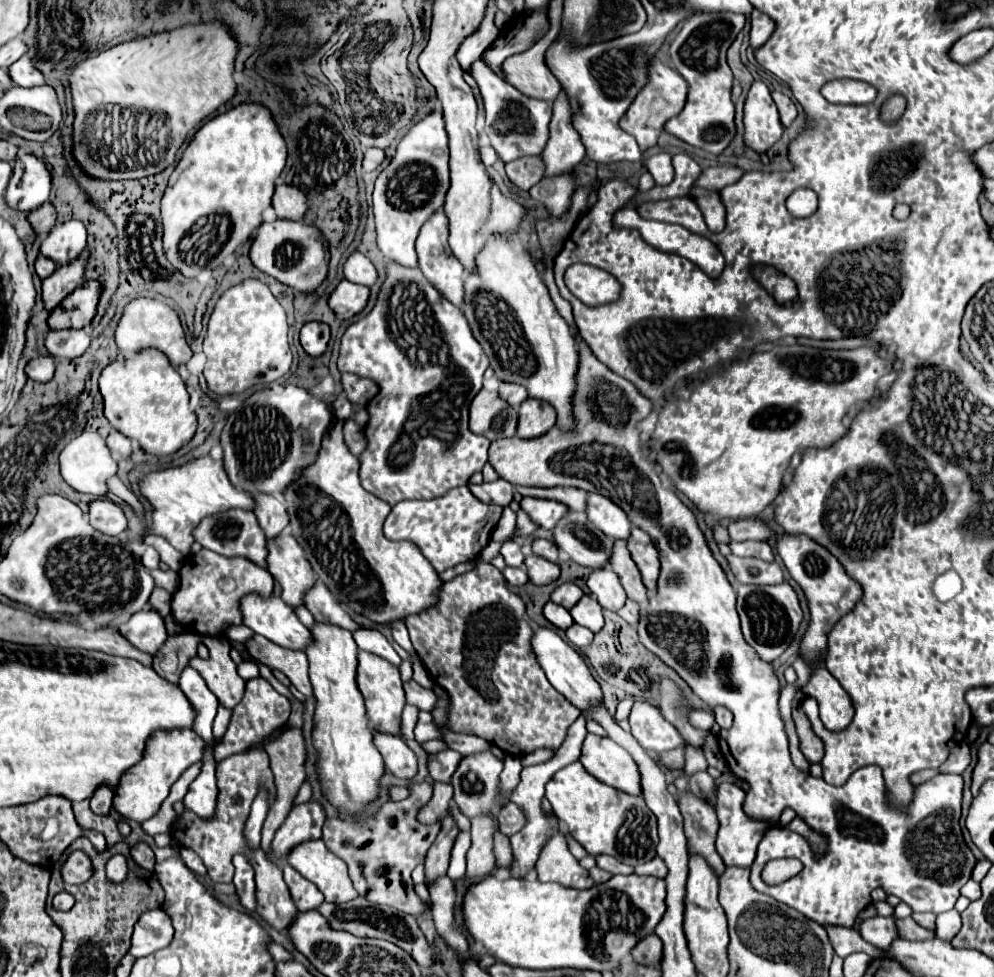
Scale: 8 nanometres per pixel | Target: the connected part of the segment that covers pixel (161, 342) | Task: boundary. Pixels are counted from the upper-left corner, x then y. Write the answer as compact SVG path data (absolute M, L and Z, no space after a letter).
M137 298L125 306L123 318L119 320L119 326L115 332L115 340L123 354L137 354L145 348L157 348L169 358L169 362L175 368L181 364L187 364L193 356L193 350L187 344L177 312L171 310L167 304L159 300L151 300L151 298Z

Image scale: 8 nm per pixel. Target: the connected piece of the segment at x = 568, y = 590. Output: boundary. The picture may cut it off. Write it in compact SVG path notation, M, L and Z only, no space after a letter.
M567 582L567 584L561 584L561 586L557 586L557 588L553 590L551 600L557 602L557 604L561 604L563 608L571 610L571 608L581 600L581 596L583 596L583 590L581 590L577 584Z

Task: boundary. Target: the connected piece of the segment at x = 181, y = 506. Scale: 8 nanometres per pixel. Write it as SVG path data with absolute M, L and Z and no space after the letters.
M211 456L193 460L181 468L147 474L141 482L141 496L153 506L147 534L153 532L167 538L167 542L175 546L183 556L189 554L191 544L195 542L195 524L199 524L203 518L229 512L233 508L241 508L247 512L253 512L255 508L255 500L249 494L233 488L223 470L223 462L215 462Z

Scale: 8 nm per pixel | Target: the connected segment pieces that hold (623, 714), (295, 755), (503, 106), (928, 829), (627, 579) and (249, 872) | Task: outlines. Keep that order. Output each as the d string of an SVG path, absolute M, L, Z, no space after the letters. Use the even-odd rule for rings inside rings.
M625 698L619 702L615 712L615 718L618 722L628 718L633 704L632 698Z
M287 728L283 730L277 738L269 740L265 746L265 752L269 754L269 760L271 760L271 770L275 774L275 786L277 786L277 798L275 802L271 804L269 808L269 814L267 814L267 820L263 824L263 838L261 838L261 848L263 852L269 850L269 844L273 840L273 834L277 832L277 828L283 824L283 820L287 818L291 806L293 806L293 798L299 790L299 786L303 784L303 778L305 778L305 744L303 744L303 736L301 736L301 730L299 728Z
M477 60L471 68L471 76L477 80L483 102L485 102L485 132L491 138L491 146L497 150L499 158L503 162L521 158L521 156L537 156L543 152L547 140L549 140L549 120L551 120L551 104L545 104L545 100L535 100L529 96L523 96L517 88L511 84L499 80L491 68Z
M583 344L583 348L581 348L581 368L579 368L579 372L577 372L577 396L573 396L573 402L575 402L575 408L577 408L577 432L573 432L573 436L557 436L557 428L551 428L545 436L541 436L541 438L533 438L533 440L521 440L521 438L517 438L517 436L513 436L513 438L493 440L491 446L489 446L489 464L495 468L495 472L499 474L499 478L503 478L503 480L507 480L507 482L511 482L511 484L515 484L515 486L545 486L545 488L553 488L553 486L575 486L575 488L583 488L583 490L587 490L587 492L595 492L595 494L601 494L601 496L605 496L605 498L611 498L615 504L621 504L621 508L625 508L625 512L629 512L629 520L633 520L633 526L639 526L639 528L643 528L645 532L649 532L649 536L653 536L653 542L657 544L657 548L659 548L659 552L661 552L661 580L659 580L659 596L651 598L651 602L649 602L647 606L649 606L649 612L651 612L651 614L659 614L659 616L649 616L649 618L645 618L645 620L647 620L647 628L637 628L639 638L641 638L641 642L645 644L645 648L649 648L649 646L667 648L671 654L659 654L659 648L653 648L653 652L657 652L657 656L659 656L663 662L667 662L671 668L675 668L675 672L677 672L677 674L679 674L679 676L681 676L681 678L693 688L693 692L695 692L703 702L707 702L711 708L713 708L713 706L725 706L725 708L729 708L729 710L733 712L733 726L731 726L729 730L723 730L723 732L719 734L719 748L721 748L721 756L723 756L723 760L727 762L729 770L731 770L735 776L747 780L749 786L751 786L749 792L747 792L747 800L745 800L745 792L743 792L739 786L735 786L735 784L723 782L723 784L719 784L719 788L717 788L717 818L719 818L719 824L721 824L721 826L719 826L719 834L717 834L717 852L719 852L719 856L723 858L723 862L725 862L727 866L741 866L741 868L749 868L752 864L749 880L757 892L769 894L769 896L775 898L777 902L783 902L783 904L787 904L787 906L799 910L801 914L809 916L811 920L815 920L815 922L819 922L819 924L853 926L855 920L857 920L857 914L859 914L863 908L866 908L871 904L871 890L877 888L877 886L881 886L887 894L895 894L897 898L901 898L905 904L911 906L913 912L933 912L933 914L941 914L941 912L951 910L951 908L955 906L957 898L959 898L959 890L961 890L961 886L971 878L971 870L973 870L973 866L975 866L975 862L977 862L975 856L971 854L971 850L967 848L967 844L965 844L965 840L963 840L963 834L961 834L961 828L959 828L963 778L961 778L961 776L955 776L955 774L939 773L935 778L931 778L929 782L923 782L923 784L915 786L915 798L913 798L913 804L909 804L907 814L901 814L899 810L895 810L893 806L889 806L887 800L885 800L885 782L883 782L883 776L881 776L881 768L877 765L869 765L859 768L857 772L851 774L851 778L847 780L845 786L829 786L825 780L819 780L819 778L811 776L809 772L795 768L793 762L791 762L791 756L789 756L787 734L785 734L785 730L783 730L783 722L781 722L781 716L779 716L781 680L779 680L779 676L777 676L777 670L775 670L775 666L773 666L771 662L761 660L759 654L757 654L757 652L745 642L743 632L741 632L741 626L739 626L739 616L737 616L737 610L735 610L737 592L735 592L735 588L729 584L725 570L721 568L721 564L715 560L711 548L707 546L707 538L705 538L705 534L701 532L695 514L693 514L693 512L691 512L691 510L689 510L689 508L687 508L677 496L673 496L669 490L665 490L665 488L661 486L661 480L659 480L657 472L653 470L653 462L651 462L649 458L643 456L641 440L639 440L639 432L637 432L635 424L637 424L637 420L643 420L643 418L651 412L651 402L649 402L649 400L647 400L647 398L645 398L645 396L643 396L643 394L641 394L641 392L639 392L629 380L617 376L617 374L611 372L605 364L601 364L601 362L591 354L591 350L589 350L585 344ZM785 808L793 808L793 810L797 812L797 816L801 816L811 828L815 828L815 830L827 834L827 838L829 838L829 852L827 852L825 858L821 858L821 860L813 858L811 850L809 850L809 843L801 835L791 832L789 828L783 828L783 826L771 826L771 828L769 828L767 822L751 818L751 816L767 818L771 824L775 824L777 818L781 816L781 812L783 812ZM781 856L798 859L799 862L803 864L803 870L801 870L797 876L793 876L793 878L789 878L789 880L785 880L785 882L781 882L781 884L777 884L777 886L767 886L767 884L761 880L760 876L763 866L765 866L769 860L775 860L775 858L781 858Z
M617 540L617 548L613 548L611 564L613 564L615 572L621 578L621 584L625 588L625 592L627 592L627 598L641 604L641 606L645 606L649 602L647 588L645 588L645 584L641 580L641 572L637 568L637 564L633 562L633 558L631 558L631 554L629 554L623 540Z
M233 858L233 866L235 866L233 884L235 884L235 888L237 888L241 906L247 908L249 912L255 912L255 880L253 880L255 870L253 870L253 866L249 864L247 858L243 858L243 860Z

